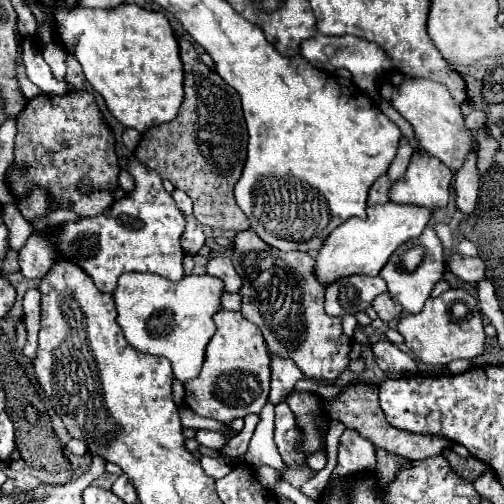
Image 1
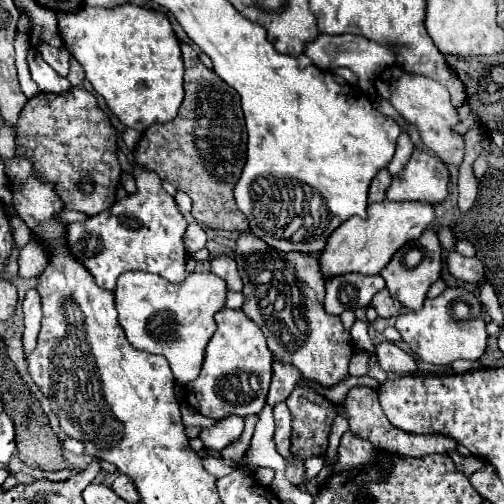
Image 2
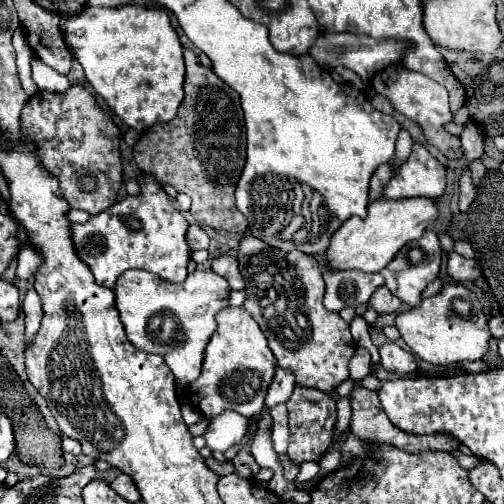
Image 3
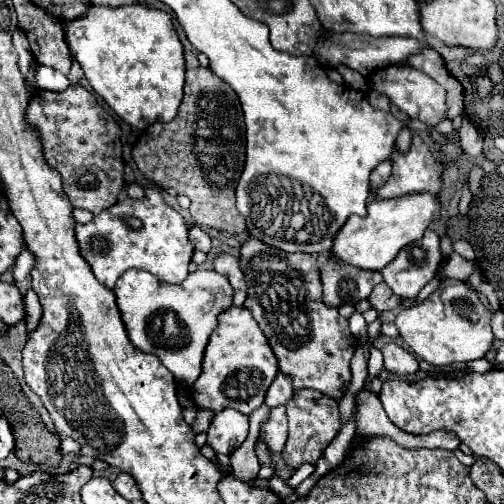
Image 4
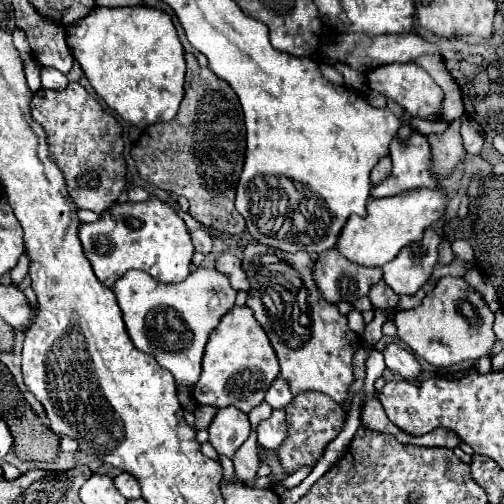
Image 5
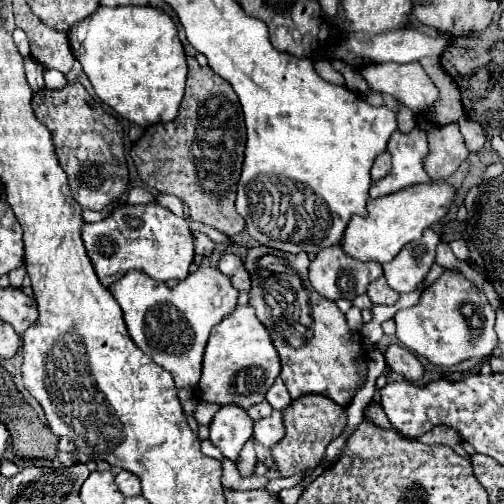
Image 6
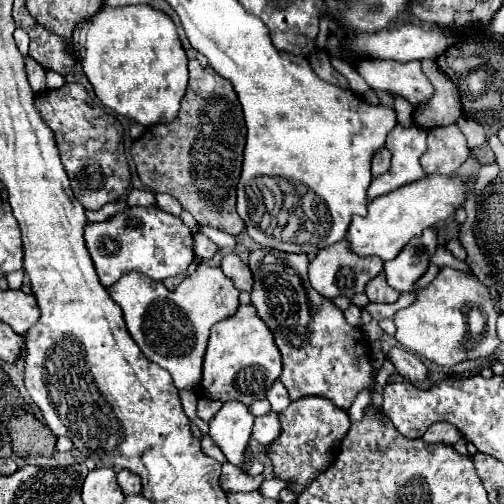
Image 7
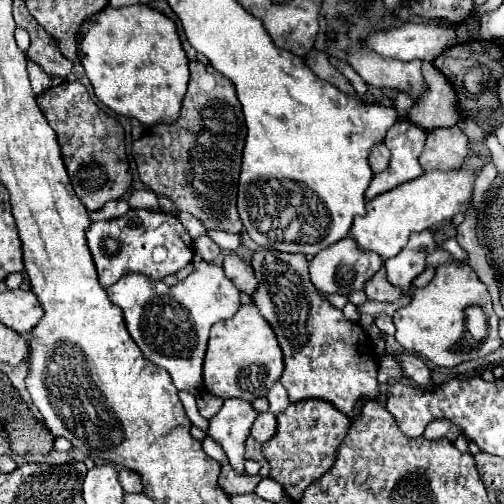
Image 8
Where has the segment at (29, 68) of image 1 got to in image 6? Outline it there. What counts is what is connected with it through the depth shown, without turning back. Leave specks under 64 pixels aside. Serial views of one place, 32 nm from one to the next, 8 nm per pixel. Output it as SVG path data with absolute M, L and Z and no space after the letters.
M44 70L44 86L46 88L64 88L68 84L66 76L58 70Z

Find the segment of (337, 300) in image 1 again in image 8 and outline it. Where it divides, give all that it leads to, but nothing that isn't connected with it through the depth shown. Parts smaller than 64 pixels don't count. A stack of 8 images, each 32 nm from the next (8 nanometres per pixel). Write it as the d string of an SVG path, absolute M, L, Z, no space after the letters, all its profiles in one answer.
M344 238L332 248L324 248L324 252L318 252L310 262L310 280L314 288L322 294L342 294L348 296L352 292L364 290L364 284L380 270L382 260L374 252L360 252L352 238Z

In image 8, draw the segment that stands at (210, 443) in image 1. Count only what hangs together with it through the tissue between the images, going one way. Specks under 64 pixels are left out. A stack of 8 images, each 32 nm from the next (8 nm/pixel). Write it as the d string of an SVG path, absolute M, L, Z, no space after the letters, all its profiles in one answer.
M226 400L220 412L210 420L208 436L224 448L230 466L236 472L244 472L244 444L256 416L252 404L244 404L244 400Z

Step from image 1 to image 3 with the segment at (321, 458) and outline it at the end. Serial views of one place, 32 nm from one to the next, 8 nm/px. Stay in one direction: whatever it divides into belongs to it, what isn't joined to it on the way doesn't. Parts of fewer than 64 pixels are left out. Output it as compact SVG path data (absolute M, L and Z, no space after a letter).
M310 460L310 462L304 462L302 468L300 468L300 474L296 478L296 482L304 484L304 482L310 482L316 474L320 472L320 462L318 460Z

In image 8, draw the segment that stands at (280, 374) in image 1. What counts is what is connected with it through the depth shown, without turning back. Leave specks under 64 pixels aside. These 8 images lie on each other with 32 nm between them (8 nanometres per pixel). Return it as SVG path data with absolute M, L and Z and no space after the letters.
M276 382L276 384L268 390L266 398L268 398L268 402L270 402L270 410L272 410L274 414L284 412L284 408L288 408L288 404L290 404L288 394L286 394L286 388L284 388L280 382Z

